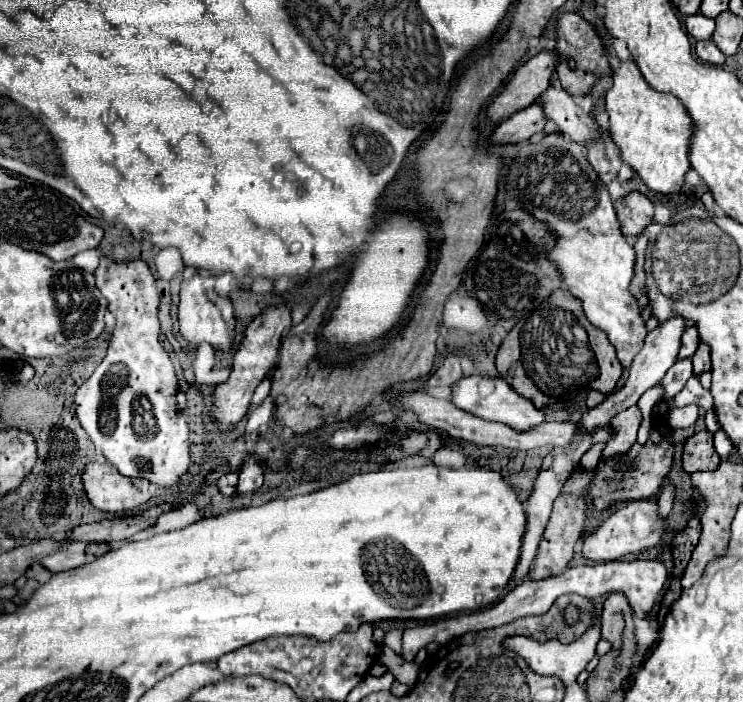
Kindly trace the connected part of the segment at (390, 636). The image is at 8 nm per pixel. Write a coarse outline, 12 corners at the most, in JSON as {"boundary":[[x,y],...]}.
{"boundary":[[402,628],[385,636],[385,644],[397,655],[402,652]]}

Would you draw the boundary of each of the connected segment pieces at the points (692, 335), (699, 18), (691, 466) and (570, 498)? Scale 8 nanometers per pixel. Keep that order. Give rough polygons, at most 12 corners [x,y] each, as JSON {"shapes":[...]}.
{"shapes":[[[689,326],[681,338],[679,360],[689,358],[699,346],[699,332]],[[699,12],[685,18],[687,32],[695,40],[709,40],[715,22]],[[703,430],[685,440],[683,470],[715,470],[719,454],[713,434]],[[581,464],[553,502],[531,580],[557,576],[585,528],[595,472]]]}

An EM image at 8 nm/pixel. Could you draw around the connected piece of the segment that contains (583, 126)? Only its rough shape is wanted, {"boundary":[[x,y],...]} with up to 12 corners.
{"boundary":[[563,88],[541,96],[549,120],[573,142],[587,146],[601,130],[581,98]]}

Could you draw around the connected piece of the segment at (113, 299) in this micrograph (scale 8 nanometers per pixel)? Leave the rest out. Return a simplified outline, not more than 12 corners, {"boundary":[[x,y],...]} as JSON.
{"boundary":[[101,256],[117,326],[77,418],[123,476],[191,464],[185,392],[143,260]]}

